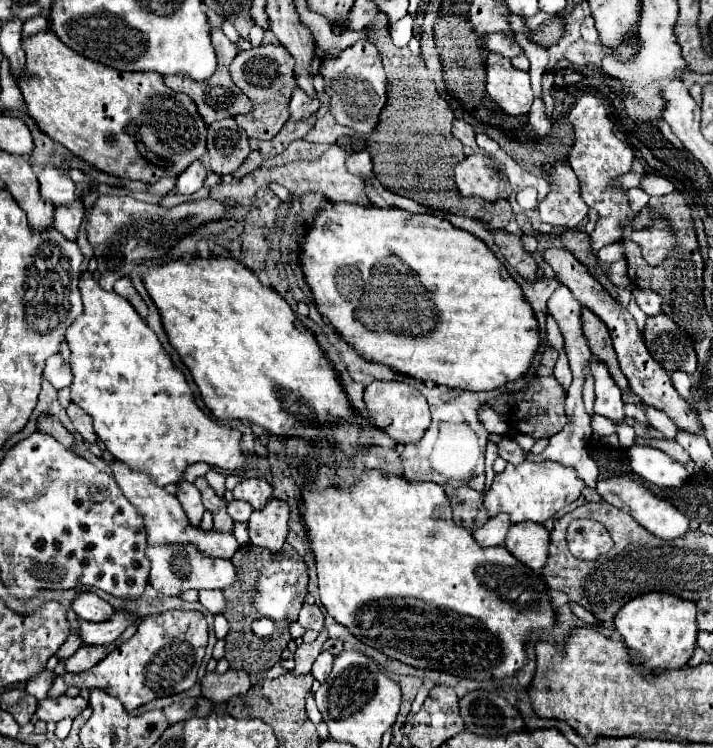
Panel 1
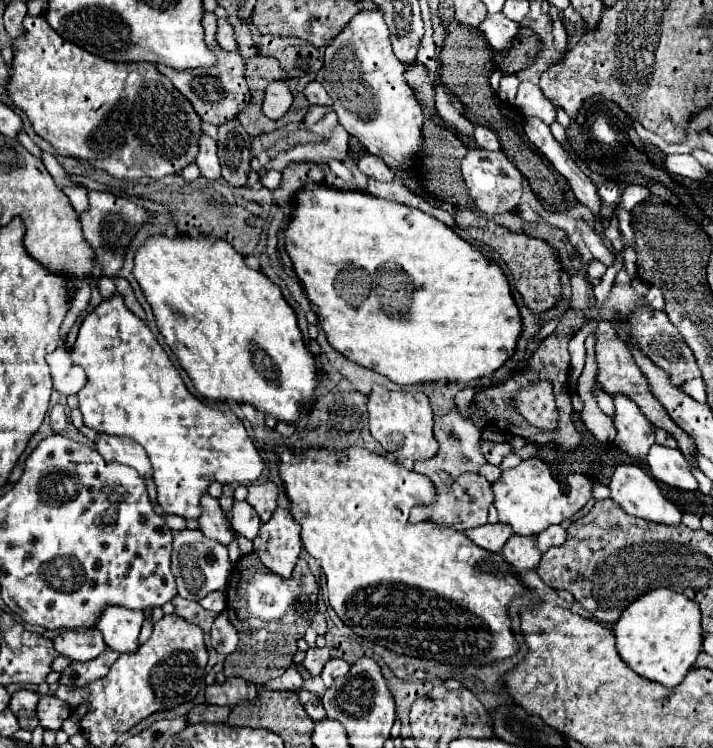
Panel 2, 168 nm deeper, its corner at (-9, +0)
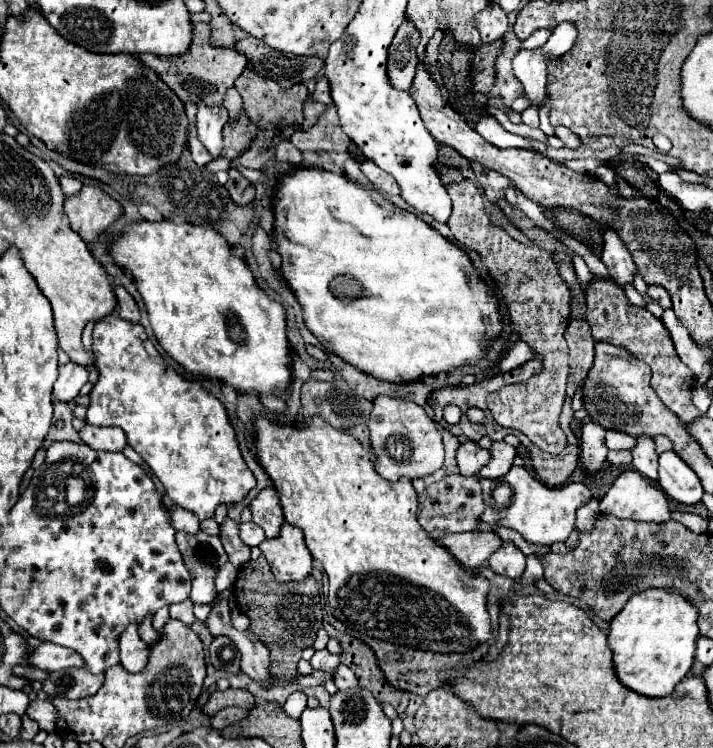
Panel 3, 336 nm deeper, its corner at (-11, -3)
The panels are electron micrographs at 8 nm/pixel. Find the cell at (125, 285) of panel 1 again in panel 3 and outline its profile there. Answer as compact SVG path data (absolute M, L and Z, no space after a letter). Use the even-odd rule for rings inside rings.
M115 286L115 296L117 296L117 304L119 304L119 316L129 322L139 322L141 314L139 314L137 302L129 296L129 292L123 286Z

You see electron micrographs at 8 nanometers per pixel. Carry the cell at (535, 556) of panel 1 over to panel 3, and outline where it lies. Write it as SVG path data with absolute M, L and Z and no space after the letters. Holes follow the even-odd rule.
M503 542L487 562L497 574L505 572L511 578L521 578L525 572L525 554L513 542Z

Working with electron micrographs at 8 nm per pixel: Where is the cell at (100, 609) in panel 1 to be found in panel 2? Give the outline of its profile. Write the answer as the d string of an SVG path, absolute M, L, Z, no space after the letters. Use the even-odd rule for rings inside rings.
M109 607L101 615L101 621L97 625L109 649L117 653L135 653L139 649L139 631L143 625L143 611Z

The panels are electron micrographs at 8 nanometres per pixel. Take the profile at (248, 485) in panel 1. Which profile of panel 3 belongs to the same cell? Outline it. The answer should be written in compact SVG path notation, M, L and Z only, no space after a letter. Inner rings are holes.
M273 486L263 488L253 498L249 508L253 512L253 522L265 530L265 536L275 538L279 534L281 524L283 524L283 512L281 512L277 490Z

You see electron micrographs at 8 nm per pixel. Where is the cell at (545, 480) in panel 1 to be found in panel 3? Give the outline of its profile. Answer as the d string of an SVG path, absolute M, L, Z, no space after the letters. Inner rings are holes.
M511 466L507 476L503 476L501 480L481 478L481 486L483 486L483 496L489 498L487 508L481 514L481 520L487 522L489 526L499 524L505 528L513 528L529 544L541 544L541 546L549 546L553 542L565 542L575 526L577 508L581 508L591 498L591 490L585 484L565 484L559 488L551 488L551 486L543 484L539 478L535 478L523 466ZM503 482L509 484L511 496L505 506L497 506L493 500L493 490Z

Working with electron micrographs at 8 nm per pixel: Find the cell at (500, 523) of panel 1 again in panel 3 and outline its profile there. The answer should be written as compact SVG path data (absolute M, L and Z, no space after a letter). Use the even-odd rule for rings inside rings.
M465 532L465 534L449 534L437 540L445 546L465 568L477 570L485 564L485 560L495 552L503 540L495 532Z

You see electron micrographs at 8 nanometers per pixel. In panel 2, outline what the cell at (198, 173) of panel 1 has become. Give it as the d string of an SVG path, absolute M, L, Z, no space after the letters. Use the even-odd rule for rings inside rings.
M201 133L201 137L199 137L199 153L197 153L195 161L197 161L203 177L209 177L209 179L222 177L219 159L217 159L217 143L215 143L215 139L211 139L205 133Z

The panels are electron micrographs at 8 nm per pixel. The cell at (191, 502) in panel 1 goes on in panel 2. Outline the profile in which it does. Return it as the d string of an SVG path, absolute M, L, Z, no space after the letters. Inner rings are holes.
M205 495L201 501L201 507L203 507L203 513L199 517L201 531L211 539L223 545L229 545L235 539L235 531L231 523L227 523L227 515L223 513L219 501L213 499L211 495Z

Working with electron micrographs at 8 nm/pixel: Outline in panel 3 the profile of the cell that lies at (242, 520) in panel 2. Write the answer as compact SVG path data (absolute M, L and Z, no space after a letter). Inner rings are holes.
M241 522L239 530L241 530L241 540L247 546L259 546L265 540L263 528L259 528L255 522Z

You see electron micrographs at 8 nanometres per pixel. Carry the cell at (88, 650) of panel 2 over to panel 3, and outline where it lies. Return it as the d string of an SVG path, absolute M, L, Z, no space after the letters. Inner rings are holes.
M43 642L39 648L33 650L31 654L31 664L41 670L63 670L63 668L73 668L73 666L83 666L83 658L71 650L63 648L59 644Z

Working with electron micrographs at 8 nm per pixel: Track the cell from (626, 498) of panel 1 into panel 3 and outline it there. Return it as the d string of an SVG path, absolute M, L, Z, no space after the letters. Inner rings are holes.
M623 470L605 498L601 500L601 512L615 518L631 518L645 522L671 520L667 496L637 470Z

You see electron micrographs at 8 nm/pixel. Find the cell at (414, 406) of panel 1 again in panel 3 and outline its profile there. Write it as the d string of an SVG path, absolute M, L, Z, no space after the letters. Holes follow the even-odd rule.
M377 396L373 400L373 410L369 418L369 432L371 432L371 446L377 456L375 470L387 480L399 478L423 478L433 474L443 466L443 444L441 434L435 422L427 416L427 412L411 402L399 400L389 396Z

